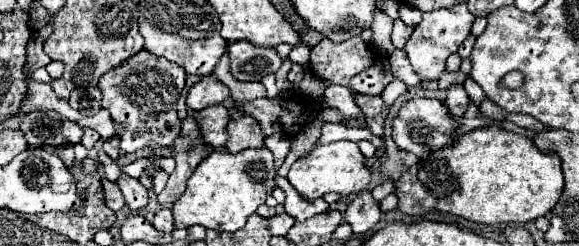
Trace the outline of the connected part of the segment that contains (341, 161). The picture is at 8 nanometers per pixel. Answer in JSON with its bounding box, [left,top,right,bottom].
[287,141,371,199]

